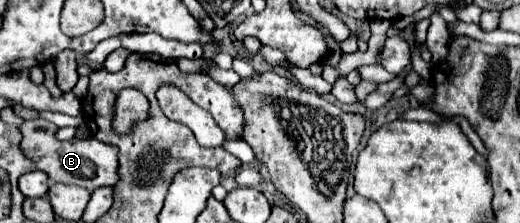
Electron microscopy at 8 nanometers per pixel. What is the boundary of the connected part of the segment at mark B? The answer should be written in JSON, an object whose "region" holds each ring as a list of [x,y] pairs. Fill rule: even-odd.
{"region":[[[44,119],[24,121],[20,127],[22,131],[22,153],[34,163],[38,171],[44,171],[52,183],[66,183],[66,185],[78,185],[88,191],[94,191],[98,187],[110,185],[114,187],[120,179],[118,175],[118,151],[112,145],[100,143],[94,137],[88,139],[70,139],[70,141],[58,141],[54,139],[54,123],[48,123]]]}

